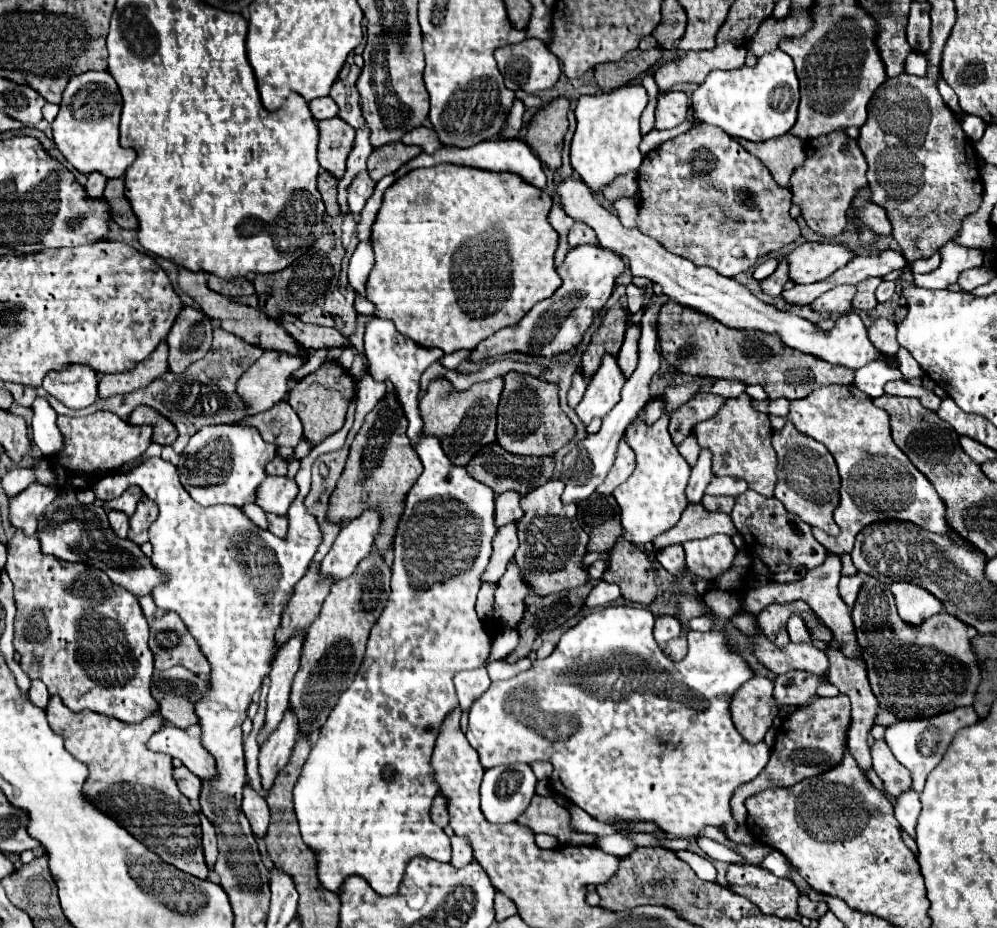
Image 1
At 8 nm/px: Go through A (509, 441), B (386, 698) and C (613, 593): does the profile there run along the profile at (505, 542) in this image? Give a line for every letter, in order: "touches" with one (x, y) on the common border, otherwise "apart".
A: apart
B: touches (491, 554)
C: apart

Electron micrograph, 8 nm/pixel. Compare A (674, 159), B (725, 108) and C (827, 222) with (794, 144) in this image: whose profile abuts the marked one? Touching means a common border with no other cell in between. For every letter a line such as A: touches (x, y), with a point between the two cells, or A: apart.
A: touches (762, 163)
B: touches (762, 141)
C: touches (798, 165)

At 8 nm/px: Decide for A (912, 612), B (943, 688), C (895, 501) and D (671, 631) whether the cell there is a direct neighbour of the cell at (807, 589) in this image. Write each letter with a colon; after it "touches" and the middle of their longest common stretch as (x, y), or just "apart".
A: apart
B: touches (853, 628)
C: touches (833, 553)
D: apart

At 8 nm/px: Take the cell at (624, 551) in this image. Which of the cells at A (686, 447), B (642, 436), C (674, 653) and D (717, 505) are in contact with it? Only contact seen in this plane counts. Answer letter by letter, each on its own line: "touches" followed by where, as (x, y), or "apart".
A: apart
B: touches (636, 545)
C: apart
D: apart

